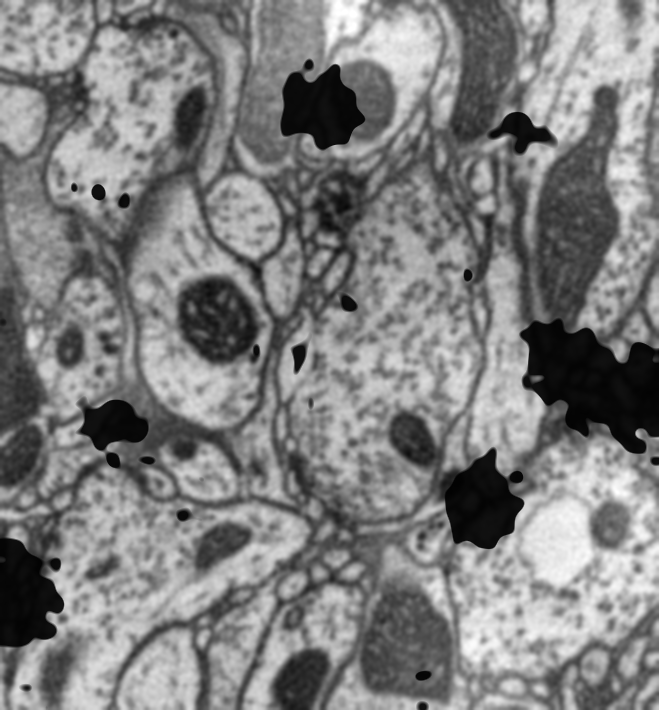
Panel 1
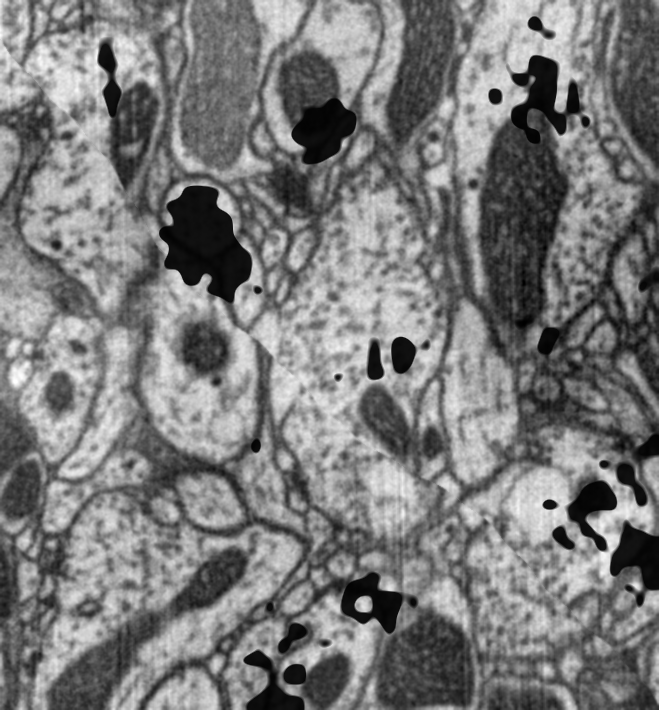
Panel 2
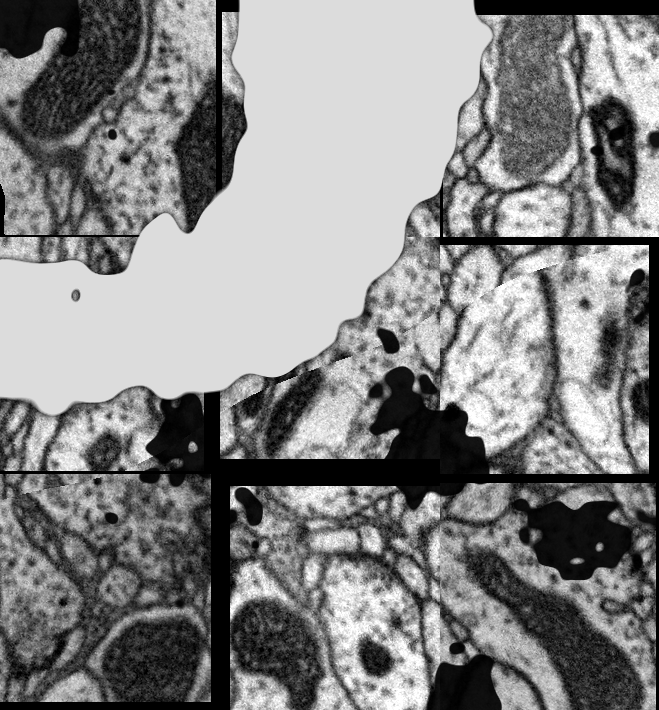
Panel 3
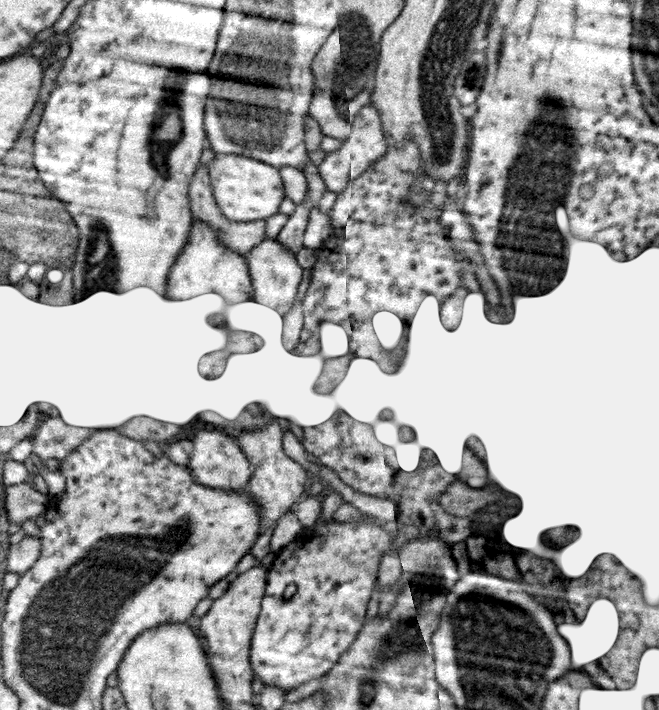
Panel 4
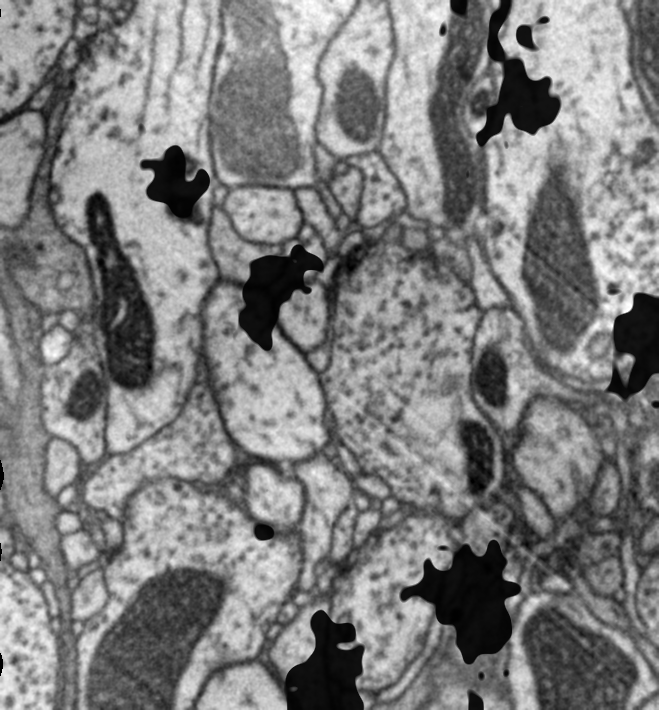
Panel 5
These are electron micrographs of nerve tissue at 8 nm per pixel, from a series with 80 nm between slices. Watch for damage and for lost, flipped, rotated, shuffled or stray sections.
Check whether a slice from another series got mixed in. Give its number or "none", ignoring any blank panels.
none

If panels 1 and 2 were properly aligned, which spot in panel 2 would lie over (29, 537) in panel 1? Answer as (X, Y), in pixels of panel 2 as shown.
(35, 574)

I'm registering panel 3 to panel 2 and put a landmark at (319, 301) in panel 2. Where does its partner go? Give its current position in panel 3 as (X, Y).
(411, 262)

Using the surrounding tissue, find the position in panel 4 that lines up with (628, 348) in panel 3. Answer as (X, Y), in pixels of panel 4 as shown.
(81, 284)

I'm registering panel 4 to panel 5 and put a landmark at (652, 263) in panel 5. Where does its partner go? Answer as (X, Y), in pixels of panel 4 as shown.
(624, 252)

